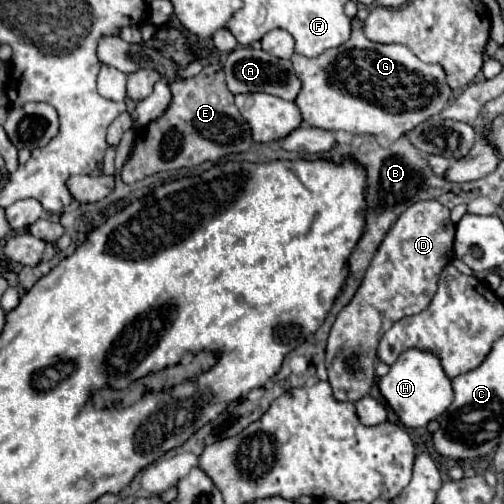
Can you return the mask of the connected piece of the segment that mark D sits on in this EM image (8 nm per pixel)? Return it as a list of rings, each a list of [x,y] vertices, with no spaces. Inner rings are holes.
[[[421,200],[409,206],[397,222],[389,228],[389,234],[385,234],[377,254],[373,256],[373,262],[369,264],[369,270],[365,272],[365,278],[361,286],[357,288],[357,294],[351,298],[351,302],[337,314],[337,320],[331,326],[329,342],[327,342],[327,380],[333,388],[333,394],[337,400],[349,400],[357,402],[359,398],[367,396],[371,384],[375,382],[375,362],[377,362],[377,344],[381,336],[393,326],[393,322],[419,314],[425,310],[437,292],[437,282],[443,266],[447,266],[453,260],[453,238],[455,238],[455,224],[449,218],[449,208],[443,206],[437,200]]]

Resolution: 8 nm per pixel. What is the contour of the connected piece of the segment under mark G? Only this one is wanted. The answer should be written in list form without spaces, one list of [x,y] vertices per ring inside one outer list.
[[[361,24],[353,26],[351,38],[343,46],[327,50],[317,58],[293,54],[291,62],[303,82],[295,100],[303,120],[331,132],[385,134],[397,140],[417,124],[439,114],[451,98],[441,66],[421,62],[407,46],[371,42],[363,34]]]

